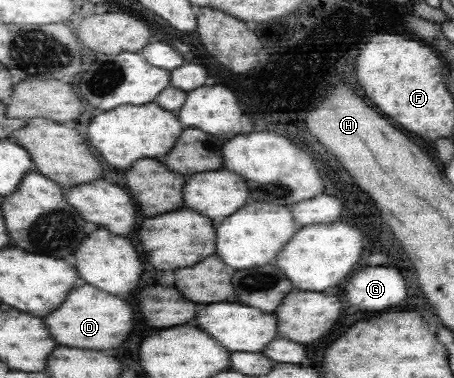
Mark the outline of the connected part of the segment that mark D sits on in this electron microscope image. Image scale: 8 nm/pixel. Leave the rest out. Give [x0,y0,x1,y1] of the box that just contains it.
[47,286,135,350]

